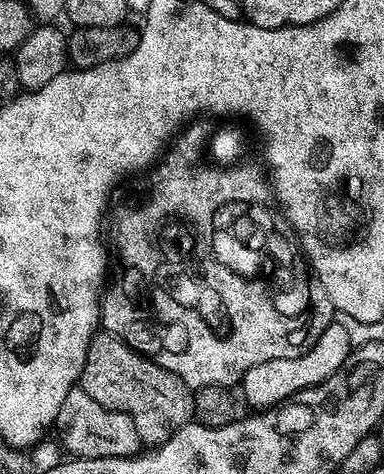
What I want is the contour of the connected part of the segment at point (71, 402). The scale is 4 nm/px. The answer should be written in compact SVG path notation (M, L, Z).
M75 388L64 396L64 404L60 404L56 431L62 442L75 458L133 458L143 449L140 432L136 432L136 424L132 416L122 410L109 410L104 404L96 404L88 392Z

